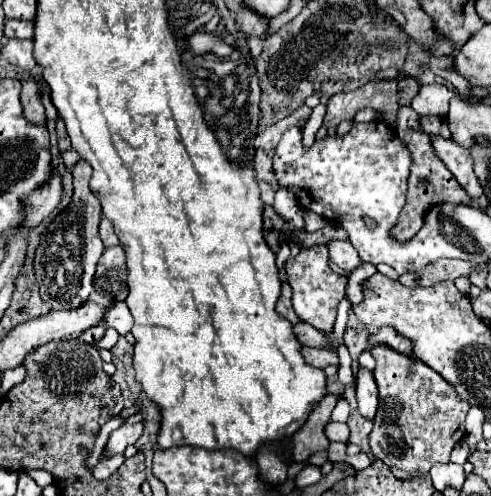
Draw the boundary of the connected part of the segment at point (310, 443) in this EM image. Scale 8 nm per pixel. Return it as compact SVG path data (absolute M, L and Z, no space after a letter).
M327 393L327 397L317 407L313 407L303 429L299 429L299 433L293 435L293 459L297 463L307 463L307 459L313 453L325 451L329 447L329 439L325 437L323 427L329 421L331 411L339 399L341 399L341 395Z

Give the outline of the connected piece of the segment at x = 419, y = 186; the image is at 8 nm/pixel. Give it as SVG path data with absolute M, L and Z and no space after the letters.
M401 107L399 115L397 115L395 133L397 133L397 137L405 143L405 147L411 153L411 173L409 173L409 181L407 181L409 183L407 205L403 207L403 211L399 215L399 223L391 231L391 235L403 243L403 241L411 239L411 235L415 235L423 227L423 219L425 219L425 215L427 215L427 211L431 207L441 205L441 203L471 205L471 197L463 191L463 187L459 187L459 183L455 183L455 177L451 175L451 171L445 169L443 161L435 159L435 153L431 151L429 135L421 129L419 115L411 107Z

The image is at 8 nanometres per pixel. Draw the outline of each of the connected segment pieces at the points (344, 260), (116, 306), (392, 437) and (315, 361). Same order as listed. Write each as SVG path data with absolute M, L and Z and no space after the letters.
M335 241L335 243L329 243L327 247L329 247L331 259L333 259L345 273L357 269L357 267L363 263L363 261L359 259L359 253L355 251L355 247L351 247L349 241Z
M113 303L105 315L105 325L117 329L119 335L127 335L133 327L133 317L125 303Z
M387 347L371 351L377 359L373 371L379 387L379 407L369 433L371 453L383 461L397 479L407 479L413 473L427 473L435 463L449 463L453 447L465 437L465 415L469 403L459 399L453 385L439 373L417 359L395 355Z
M301 347L303 357L307 359L305 363L311 367L327 367L327 365L335 365L339 367L339 359L335 351L327 351L327 349L309 349L309 347Z

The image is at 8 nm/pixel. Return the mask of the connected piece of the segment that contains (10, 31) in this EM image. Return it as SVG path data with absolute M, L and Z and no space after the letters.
M7 19L5 21L5 37L17 37L17 39L33 39L33 21L19 21L19 19Z

